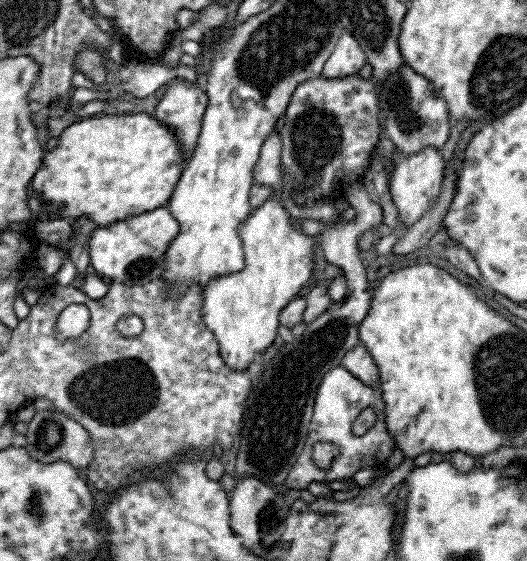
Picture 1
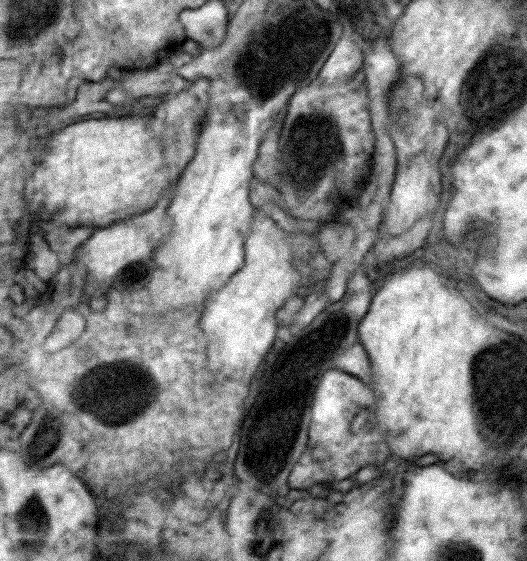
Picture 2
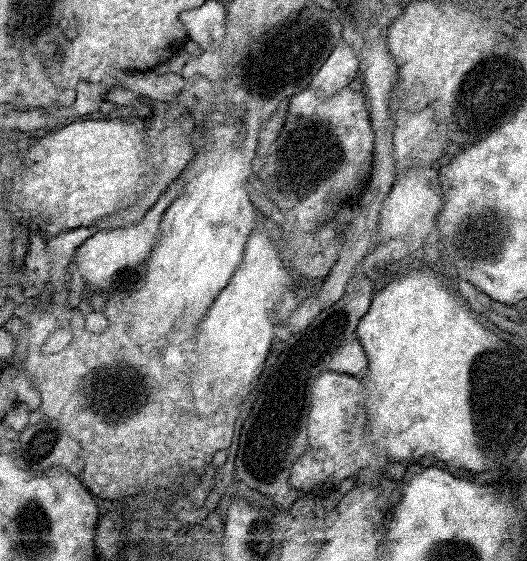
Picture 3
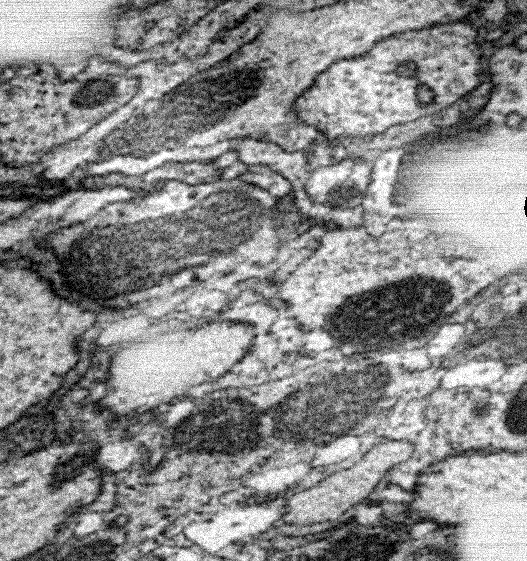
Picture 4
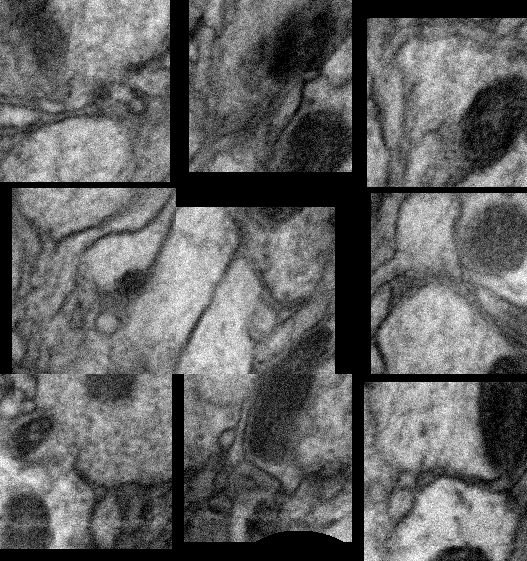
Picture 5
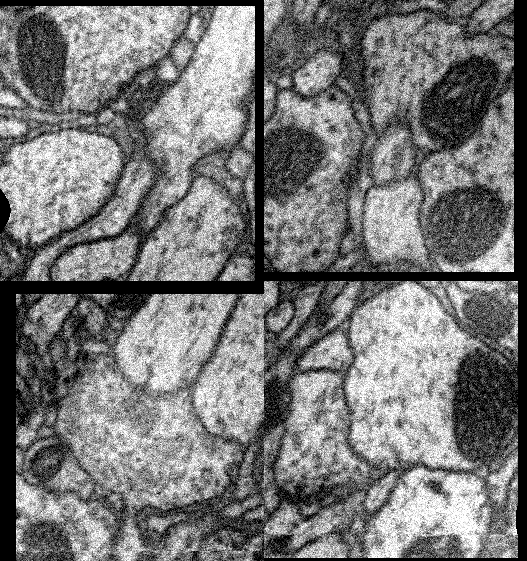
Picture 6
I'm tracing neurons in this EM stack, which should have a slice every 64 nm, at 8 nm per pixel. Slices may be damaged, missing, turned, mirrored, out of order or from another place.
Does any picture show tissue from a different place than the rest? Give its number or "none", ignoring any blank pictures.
4

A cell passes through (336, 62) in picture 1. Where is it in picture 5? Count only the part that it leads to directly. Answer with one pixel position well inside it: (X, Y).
(346, 61)

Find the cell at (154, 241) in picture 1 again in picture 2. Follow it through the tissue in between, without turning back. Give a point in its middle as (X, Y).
(123, 257)

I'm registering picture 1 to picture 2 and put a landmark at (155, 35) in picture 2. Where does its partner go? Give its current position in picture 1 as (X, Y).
(155, 35)

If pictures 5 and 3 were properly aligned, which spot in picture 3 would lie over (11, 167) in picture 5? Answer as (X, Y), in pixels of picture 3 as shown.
(17, 172)

